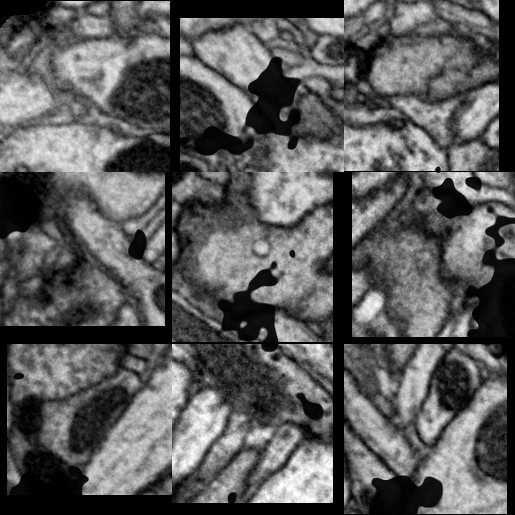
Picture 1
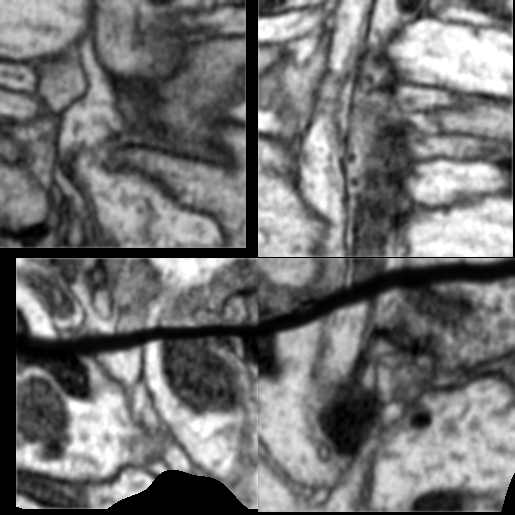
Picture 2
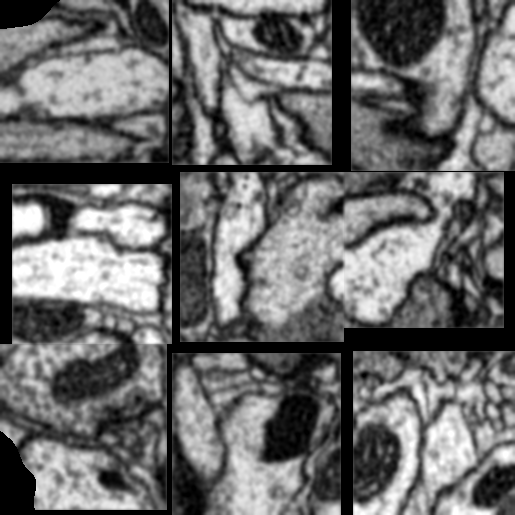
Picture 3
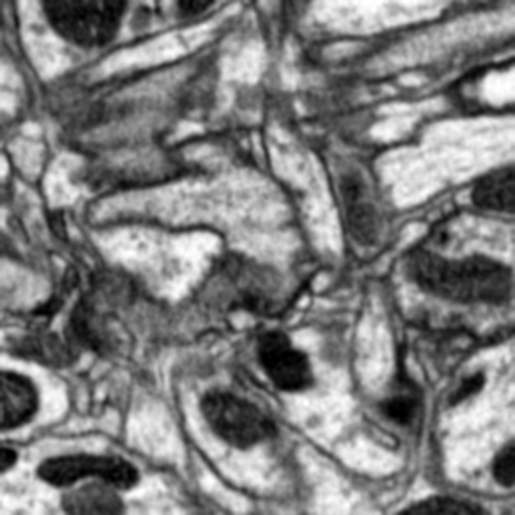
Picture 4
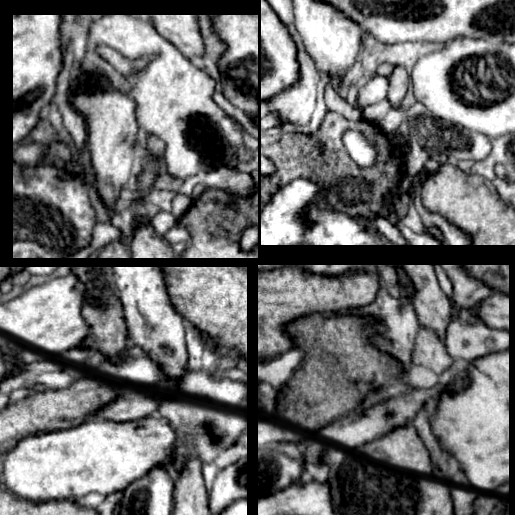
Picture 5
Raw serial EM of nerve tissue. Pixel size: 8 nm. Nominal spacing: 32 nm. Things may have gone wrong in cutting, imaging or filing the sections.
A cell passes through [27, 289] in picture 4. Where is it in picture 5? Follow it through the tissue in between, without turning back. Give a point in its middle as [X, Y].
[495, 230]

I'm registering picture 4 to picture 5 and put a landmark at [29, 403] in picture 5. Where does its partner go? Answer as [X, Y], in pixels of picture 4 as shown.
[431, 54]

